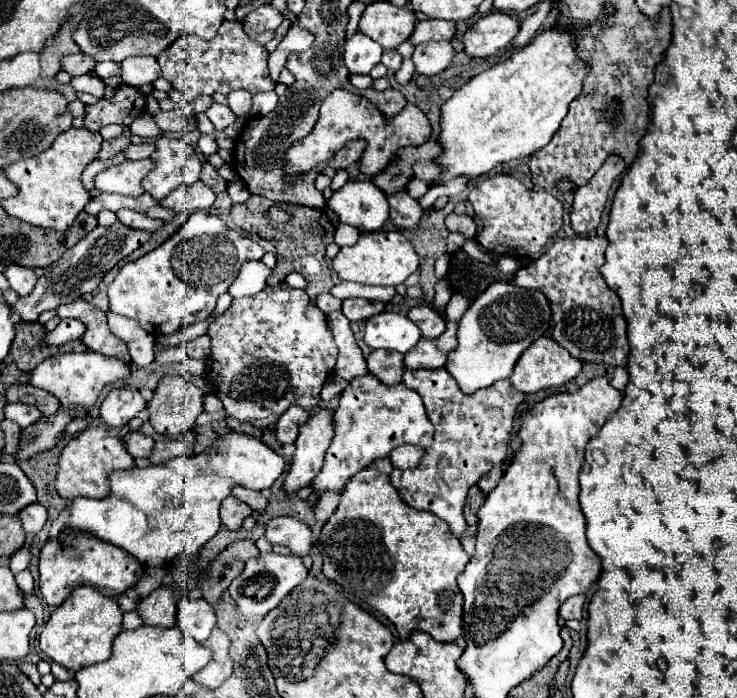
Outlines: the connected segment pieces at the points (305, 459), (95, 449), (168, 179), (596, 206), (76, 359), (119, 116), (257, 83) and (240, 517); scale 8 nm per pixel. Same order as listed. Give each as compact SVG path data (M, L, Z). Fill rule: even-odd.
M332 410L314 412L306 424L300 426L296 438L296 452L290 466L290 472L284 480L284 494L292 496L300 488L310 486L316 474L322 470L324 456L332 438Z
M90 426L64 446L60 454L60 470L56 476L56 492L62 498L106 498L110 496L110 474L132 468L136 468L136 464L124 442L116 436L110 436L110 432L106 432L102 426Z
M160 136L156 140L154 162L156 168L142 180L142 188L156 200L168 196L174 188L182 184L192 184L200 174L200 160L196 152L184 140L170 140Z
M610 154L602 168L592 176L592 180L586 186L580 186L574 192L574 208L570 214L572 228L578 234L588 234L600 224L602 210L606 206L608 190L616 176L620 176L626 170L626 162L618 154Z
M64 352L64 354L58 354L58 356L50 356L48 360L40 362L34 370L32 370L32 378L30 378L30 384L32 386L38 386L38 388L44 388L48 392L52 392L60 404L64 408L78 408L74 412L74 418L76 416L86 416L88 410L92 408L92 404L96 402L100 390L110 384L110 382L116 382L116 380L124 380L128 378L130 370L124 362L116 360L116 358L108 358L100 352L82 352L82 354L76 354L76 352Z
M118 86L114 98L102 98L100 102L86 106L84 124L88 130L98 132L106 124L126 124L130 126L134 118L146 112L144 96L134 86Z
M224 20L212 42L200 40L198 36L182 36L158 54L162 76L188 100L194 100L200 94L228 94L238 88L244 88L252 94L262 90L274 90L274 84L268 78L266 60L268 50L258 42L250 40L238 20Z
M228 496L222 502L220 508L220 518L222 518L222 526L226 526L228 530L238 530L244 522L246 516L252 514L252 508L240 500L236 500L234 496Z

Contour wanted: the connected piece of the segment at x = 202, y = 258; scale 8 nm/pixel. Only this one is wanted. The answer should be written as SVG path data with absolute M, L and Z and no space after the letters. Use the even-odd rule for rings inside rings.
M194 212L164 244L136 262L124 264L108 286L110 312L136 320L148 334L174 334L188 324L204 320L222 292L238 276L240 264L260 260L264 248L250 236L230 230L210 212Z

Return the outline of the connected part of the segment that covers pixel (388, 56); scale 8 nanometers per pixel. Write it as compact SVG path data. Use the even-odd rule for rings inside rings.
M384 50L382 54L382 64L388 68L388 70L398 70L400 64L402 64L402 56L398 50Z

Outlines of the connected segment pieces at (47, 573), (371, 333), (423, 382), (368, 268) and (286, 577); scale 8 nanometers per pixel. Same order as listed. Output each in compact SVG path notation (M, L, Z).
M62 532L58 538L48 540L42 548L38 568L40 568L40 594L44 602L50 606L60 606L78 586L94 586L108 596L116 596L132 588L132 584L144 572L142 564L132 554L80 532Z
M382 312L368 318L364 324L364 342L374 350L384 348L406 354L420 338L420 328L398 312Z
M406 368L402 382L422 396L428 416L436 428L436 436L422 462L414 470L392 470L390 482L398 488L400 498L404 498L412 508L428 510L444 518L452 532L462 534L466 528L466 520L462 516L466 494L472 484L506 458L516 408L524 402L526 394L512 388L510 380L500 380L490 388L464 394L446 368Z
M368 232L360 234L358 242L352 246L340 248L332 260L332 268L342 280L360 282L360 284L380 284L380 286L398 286L418 268L418 254L414 246L398 232Z
M266 552L260 554L258 558L248 560L248 564L244 566L244 572L230 584L230 596L236 602L236 608L240 614L244 616L266 616L270 610L274 610L280 600L284 600L294 588L296 584L302 584L308 576L308 568L304 566L302 558L288 554L276 554L276 552Z

